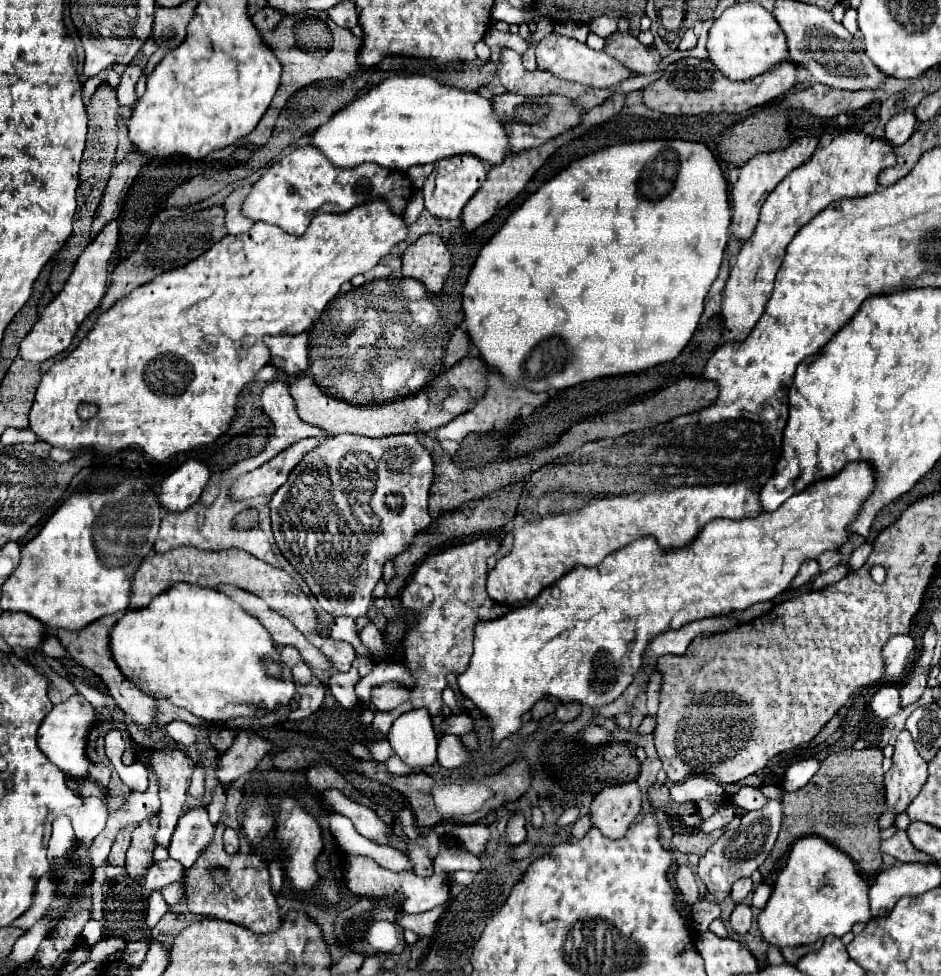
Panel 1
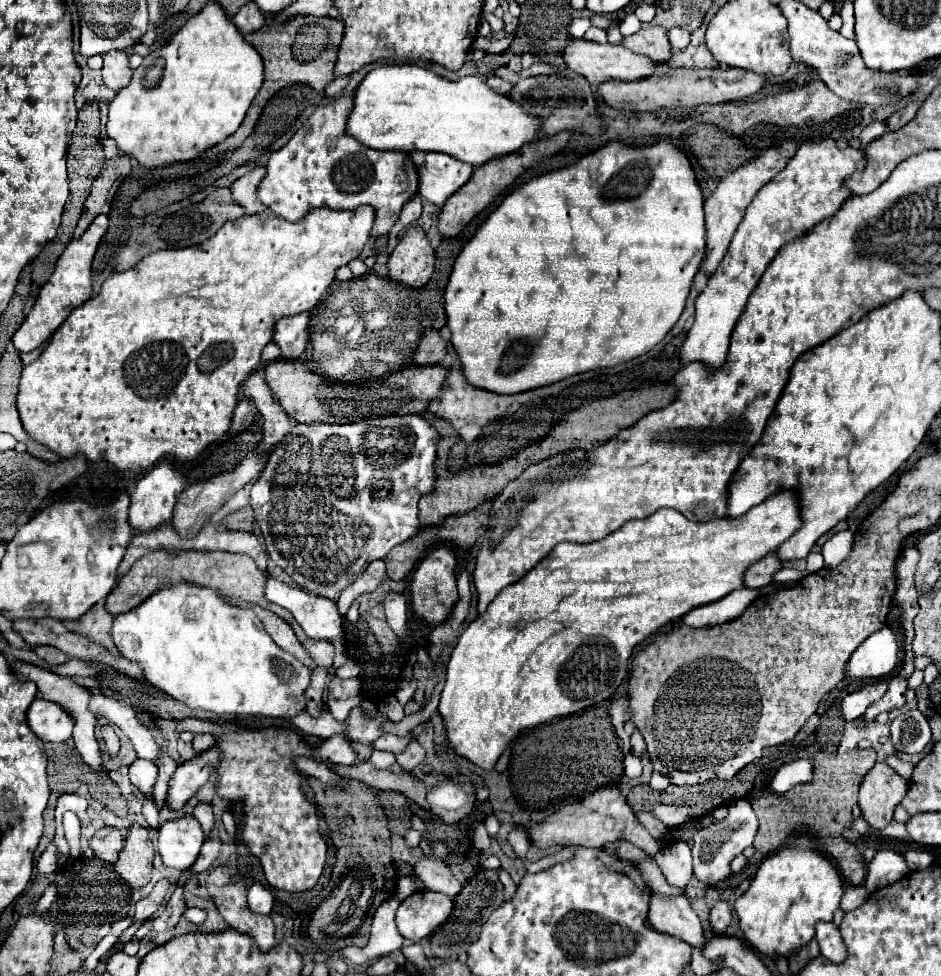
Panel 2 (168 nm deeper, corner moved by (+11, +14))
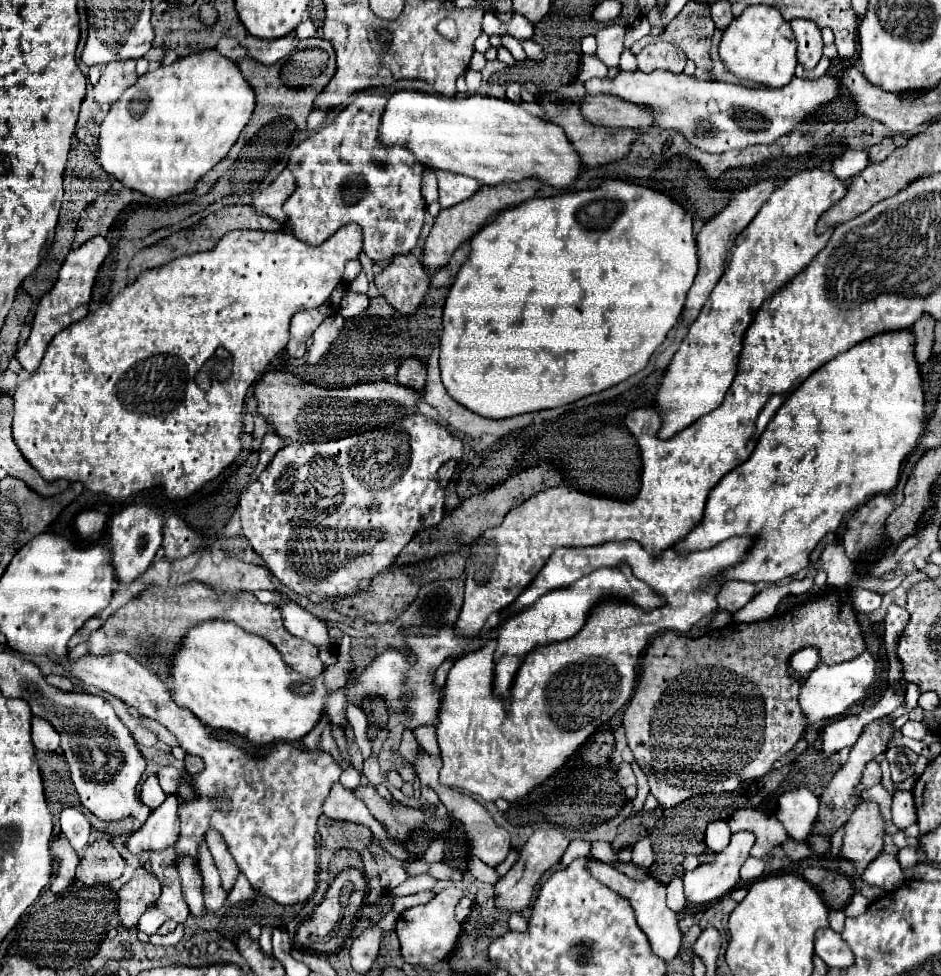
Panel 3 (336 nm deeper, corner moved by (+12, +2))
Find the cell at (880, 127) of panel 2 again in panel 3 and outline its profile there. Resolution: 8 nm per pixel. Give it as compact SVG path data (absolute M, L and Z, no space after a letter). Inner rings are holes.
M849 150L833 162L833 174L839 176L841 180L849 180L857 176L867 164L869 164L867 150Z

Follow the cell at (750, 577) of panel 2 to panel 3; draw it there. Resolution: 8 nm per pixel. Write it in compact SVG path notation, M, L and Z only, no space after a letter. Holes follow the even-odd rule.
M729 580L729 582L723 584L723 588L721 588L719 596L717 596L717 602L719 602L719 608L729 610L729 612L737 612L753 596L755 596L755 584L753 582Z

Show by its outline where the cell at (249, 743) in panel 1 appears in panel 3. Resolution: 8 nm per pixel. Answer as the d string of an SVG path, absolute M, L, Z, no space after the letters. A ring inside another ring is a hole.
M167 796L165 802L151 812L147 822L127 838L127 848L133 854L141 850L163 850L173 846L179 836L179 796Z

